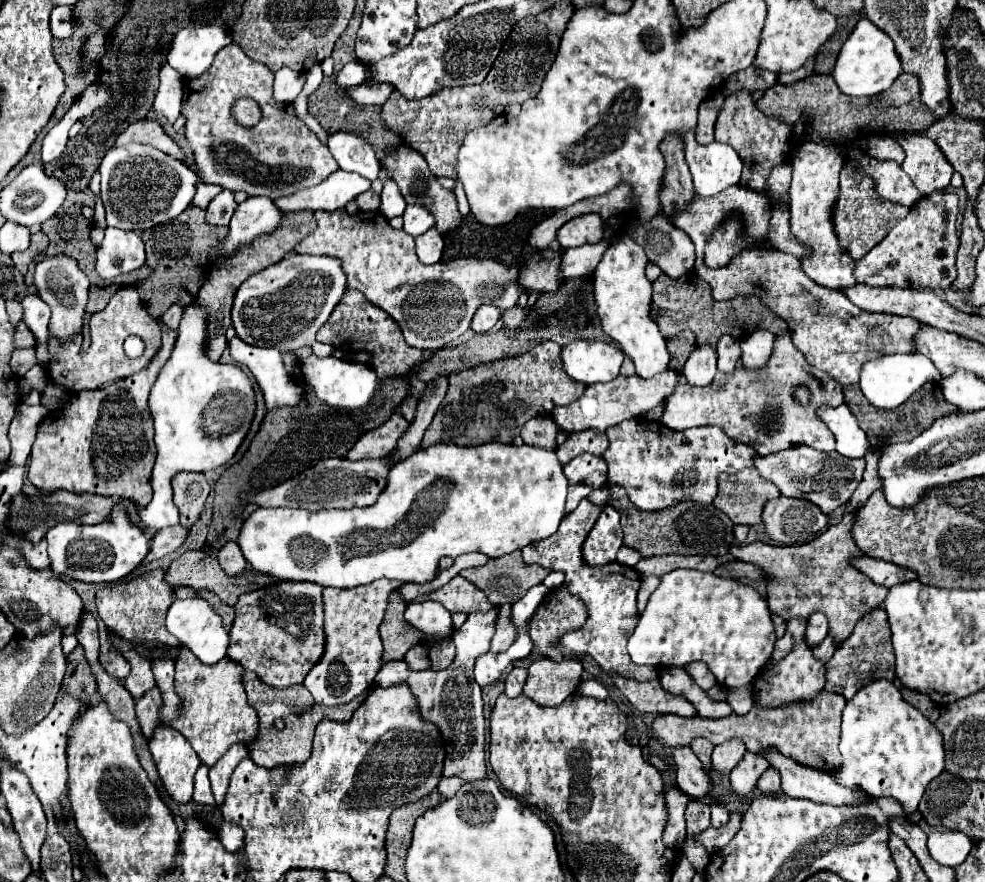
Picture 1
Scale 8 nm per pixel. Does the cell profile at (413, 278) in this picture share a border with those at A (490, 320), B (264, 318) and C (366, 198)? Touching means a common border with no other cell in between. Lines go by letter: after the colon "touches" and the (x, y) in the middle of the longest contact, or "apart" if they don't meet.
A: touches (481, 306)
B: touches (328, 255)
C: touches (368, 210)

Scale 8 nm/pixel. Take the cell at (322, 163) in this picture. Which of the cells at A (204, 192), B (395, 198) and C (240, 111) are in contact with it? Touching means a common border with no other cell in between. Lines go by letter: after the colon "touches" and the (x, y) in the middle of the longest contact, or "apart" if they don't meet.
A: touches (211, 183)
B: apart
C: touches (241, 123)

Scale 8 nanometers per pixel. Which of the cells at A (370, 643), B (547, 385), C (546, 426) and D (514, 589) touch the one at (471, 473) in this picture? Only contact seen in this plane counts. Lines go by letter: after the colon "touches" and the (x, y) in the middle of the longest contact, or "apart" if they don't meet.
A: touches (364, 584)
B: touches (466, 446)
C: touches (539, 446)
D: touches (505, 554)

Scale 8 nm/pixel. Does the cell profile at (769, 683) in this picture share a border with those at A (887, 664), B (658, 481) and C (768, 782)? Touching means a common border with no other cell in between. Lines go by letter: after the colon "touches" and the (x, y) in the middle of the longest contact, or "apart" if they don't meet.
A: touches (825, 675)
B: apart
C: apart

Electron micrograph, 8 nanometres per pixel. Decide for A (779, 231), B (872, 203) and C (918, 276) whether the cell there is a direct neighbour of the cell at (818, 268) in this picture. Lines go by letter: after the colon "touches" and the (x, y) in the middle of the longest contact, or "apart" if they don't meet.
A: touches (798, 238)
B: touches (834, 222)
C: touches (853, 273)

